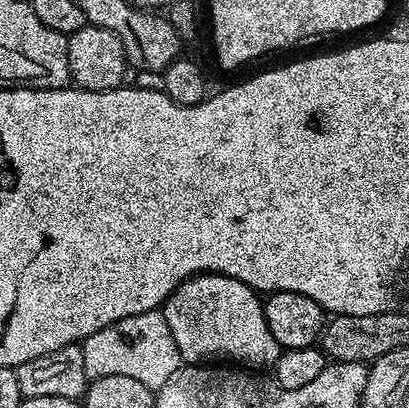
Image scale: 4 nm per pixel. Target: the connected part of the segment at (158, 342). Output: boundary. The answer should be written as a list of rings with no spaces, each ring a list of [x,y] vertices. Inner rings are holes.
[[[155,310],[144,314],[132,314],[132,318],[124,318],[112,326],[104,326],[104,330],[96,330],[81,345],[82,357],[84,358],[84,370],[87,381],[108,378],[108,374],[124,374],[128,378],[137,378],[144,382],[151,390],[157,390],[183,367],[184,361],[180,350],[176,350],[176,341],[172,338],[172,330],[168,330],[168,322],[161,311]]]

